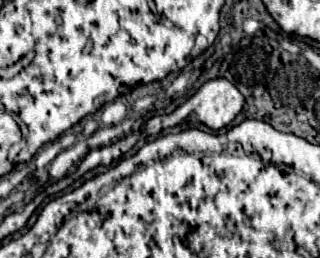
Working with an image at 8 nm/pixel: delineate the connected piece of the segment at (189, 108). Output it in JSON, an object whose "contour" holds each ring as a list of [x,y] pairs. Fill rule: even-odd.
{"contour":[[[228,79],[206,81],[184,105],[170,115],[170,127],[180,123],[204,123],[218,131],[226,127],[244,107],[242,93]]]}

